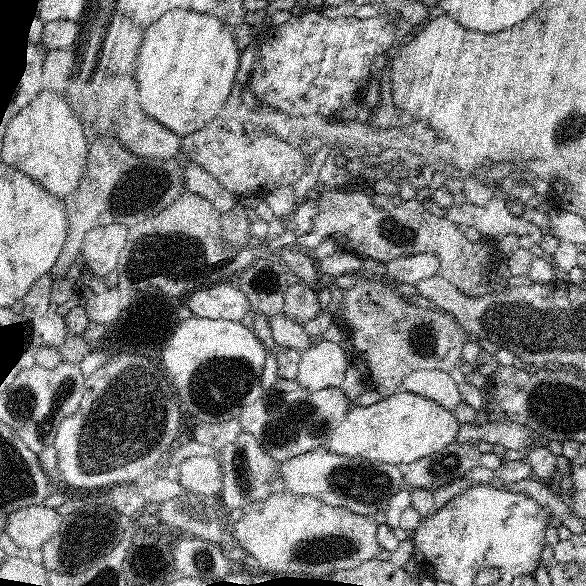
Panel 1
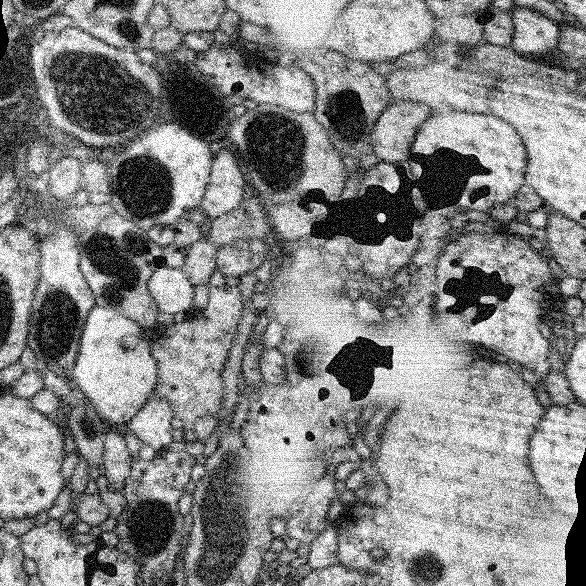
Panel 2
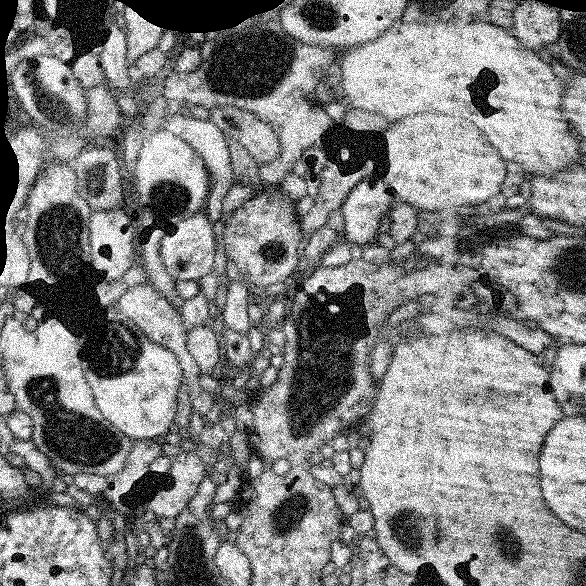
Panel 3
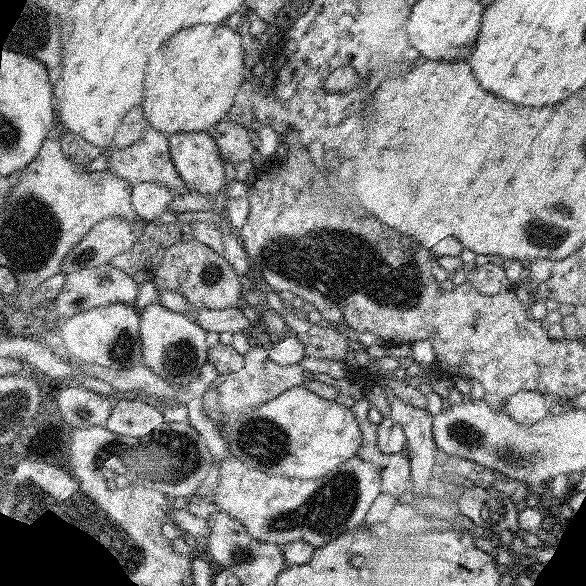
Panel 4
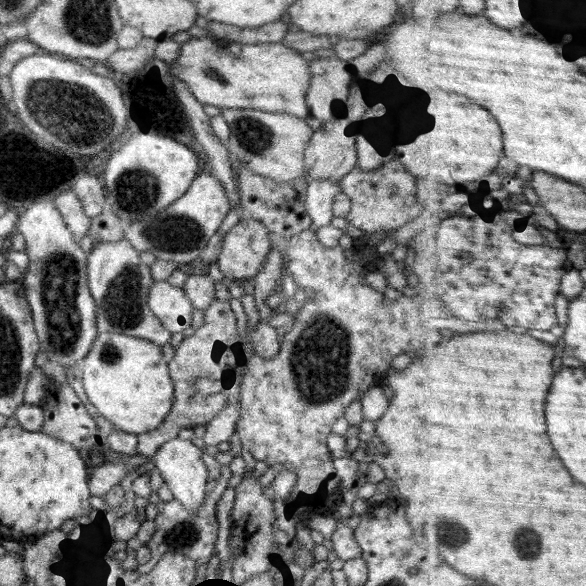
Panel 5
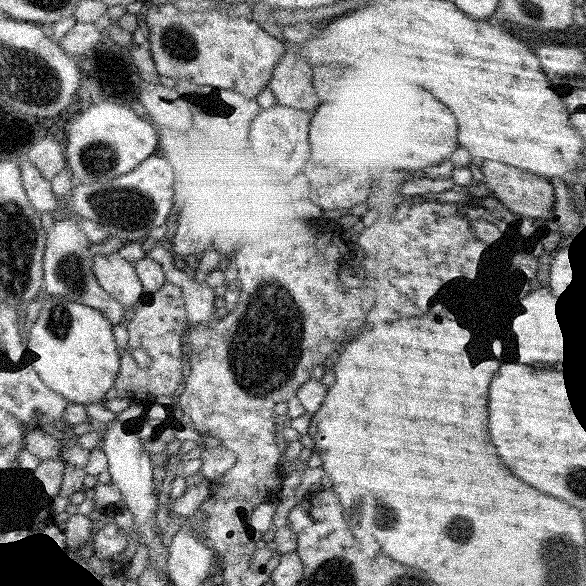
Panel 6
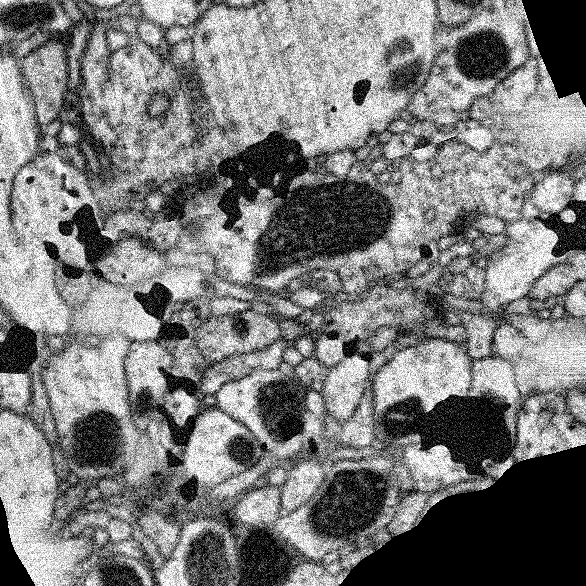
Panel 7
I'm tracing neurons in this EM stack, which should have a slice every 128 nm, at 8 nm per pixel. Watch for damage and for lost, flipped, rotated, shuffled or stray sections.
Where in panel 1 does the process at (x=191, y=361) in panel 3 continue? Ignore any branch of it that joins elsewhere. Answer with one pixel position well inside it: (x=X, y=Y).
(x=323, y=365)

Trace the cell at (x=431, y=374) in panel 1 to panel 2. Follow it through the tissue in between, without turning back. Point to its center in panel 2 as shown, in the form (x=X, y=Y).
(x=152, y=424)

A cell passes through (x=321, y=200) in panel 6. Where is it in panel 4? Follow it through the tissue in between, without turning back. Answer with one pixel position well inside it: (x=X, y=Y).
(x=237, y=144)

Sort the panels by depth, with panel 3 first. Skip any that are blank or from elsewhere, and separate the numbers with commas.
3, 4, 7, 6, 5, 2, 1

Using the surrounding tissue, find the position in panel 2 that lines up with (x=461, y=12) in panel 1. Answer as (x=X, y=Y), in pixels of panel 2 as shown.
(x=550, y=432)

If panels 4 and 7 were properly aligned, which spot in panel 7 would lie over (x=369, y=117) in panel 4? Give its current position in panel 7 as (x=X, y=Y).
(x=198, y=114)

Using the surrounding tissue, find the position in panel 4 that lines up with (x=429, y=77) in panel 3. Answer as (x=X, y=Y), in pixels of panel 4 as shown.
(x=104, y=63)

